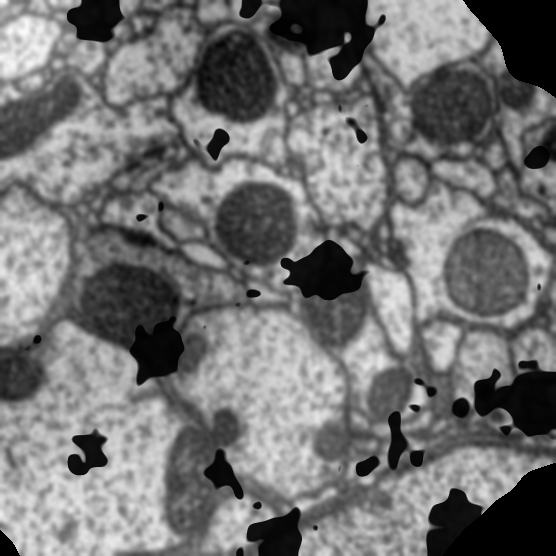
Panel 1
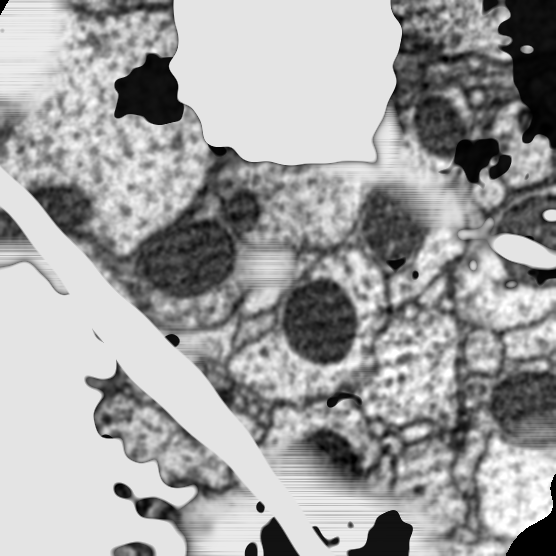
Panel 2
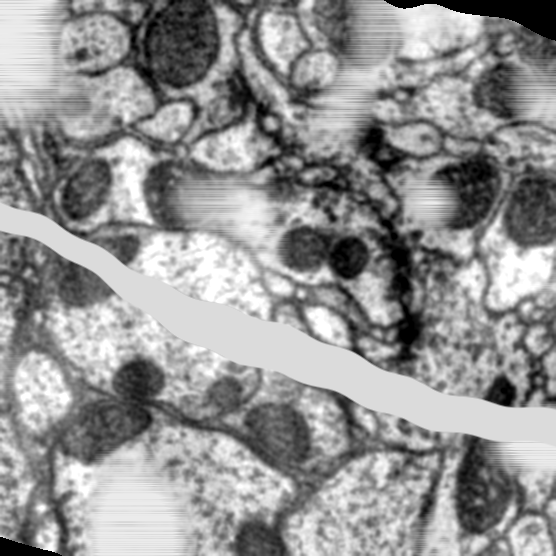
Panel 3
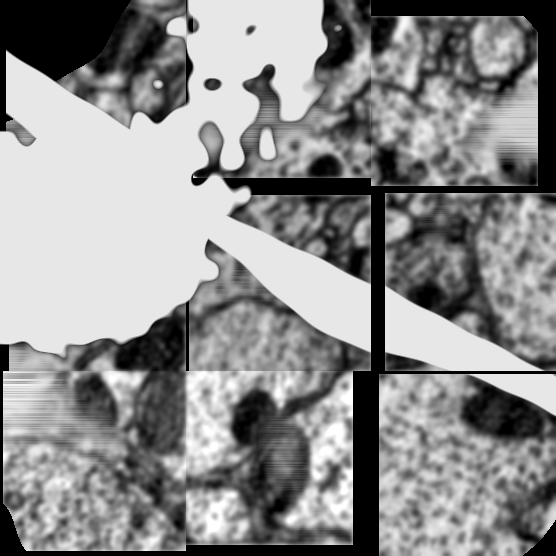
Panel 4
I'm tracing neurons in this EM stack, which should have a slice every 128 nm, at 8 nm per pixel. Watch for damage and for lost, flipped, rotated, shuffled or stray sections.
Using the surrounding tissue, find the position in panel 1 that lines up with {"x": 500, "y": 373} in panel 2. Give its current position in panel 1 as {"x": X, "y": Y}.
{"x": 421, "y": 144}

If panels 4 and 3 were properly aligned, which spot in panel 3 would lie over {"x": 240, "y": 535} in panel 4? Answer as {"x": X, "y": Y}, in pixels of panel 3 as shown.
{"x": 41, "y": 423}

